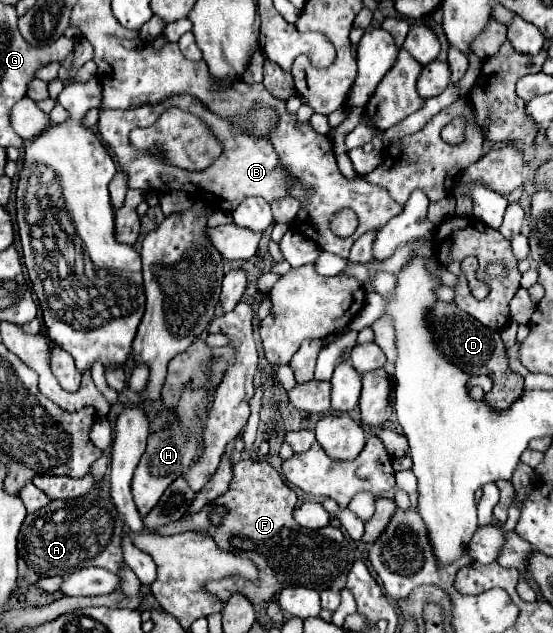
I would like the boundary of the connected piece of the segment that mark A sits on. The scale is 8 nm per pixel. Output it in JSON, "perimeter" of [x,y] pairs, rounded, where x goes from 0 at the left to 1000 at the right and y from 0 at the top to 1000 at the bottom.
{"perimeter":[[[172,779],[150,782],[125,791],[92,791],[85,804],[56,810],[45,817],[34,842],[34,927],[52,927],[56,921],[92,912],[121,908],[139,896],[186,896],[212,905],[222,896],[219,880],[219,848],[222,829],[208,798]]]}

